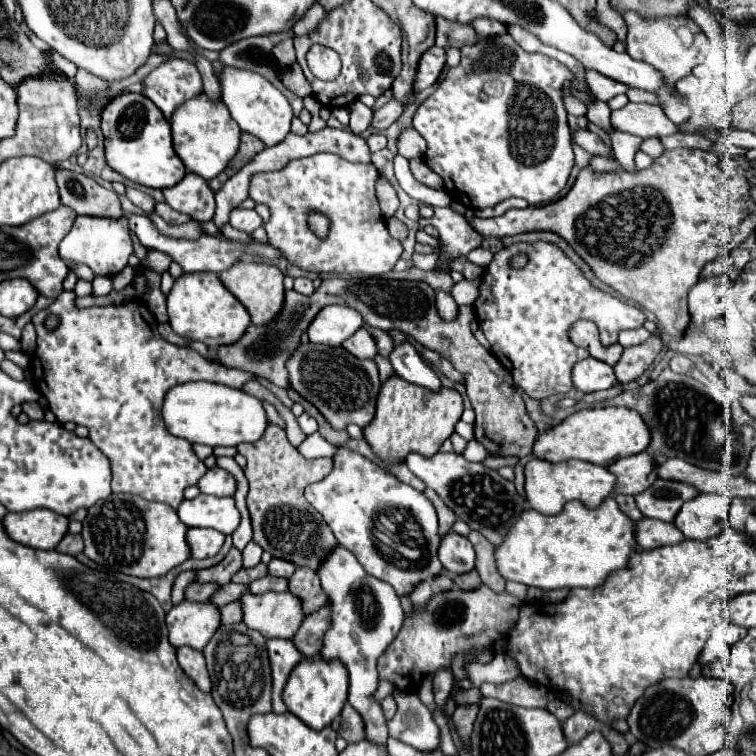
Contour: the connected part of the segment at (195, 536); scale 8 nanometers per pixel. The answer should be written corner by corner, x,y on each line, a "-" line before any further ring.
188,529
186,541
190,545
192,557
196,557
196,559
214,557
224,543
224,533
220,533
216,529

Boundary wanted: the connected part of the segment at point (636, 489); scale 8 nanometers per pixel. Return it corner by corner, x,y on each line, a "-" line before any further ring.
636,453
608,465
608,471
616,477
616,495
638,495
648,489
656,479
656,463
648,453

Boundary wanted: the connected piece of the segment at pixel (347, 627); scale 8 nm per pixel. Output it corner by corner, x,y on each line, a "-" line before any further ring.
336,545
336,551
332,551
332,555
324,559
324,563
320,563
318,577
324,591
328,593
328,603
332,607
332,627
324,637
324,647
320,653
324,659
340,659
348,667
348,701
366,723
366,739
384,745
388,739
386,719
382,715
380,703
372,699
372,693
378,687
376,661
396,637
404,621
400,597
396,595
392,585
368,575
358,559
342,545

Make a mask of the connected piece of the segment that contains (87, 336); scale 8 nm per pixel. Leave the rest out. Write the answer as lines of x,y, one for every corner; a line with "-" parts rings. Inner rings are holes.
62,291
50,307
38,311
32,317
32,323
38,333
38,347
32,357
34,383
38,385
40,393
48,399
50,411
54,411
60,423
72,421
88,427
90,441
112,463
112,493
132,493
146,501
160,501
178,509
180,501
184,499
182,491
188,485
198,483
198,479
206,473
206,465
194,455
192,443
174,437
164,429
160,409
166,391
174,385
188,381
216,381
240,389
254,375
240,369
224,367
216,361
210,363
190,347
178,347
164,341
156,329
158,321
142,301
132,301
128,305
80,309
76,307
74,291
-
50,313
56,313
60,317
60,325
56,331
48,331
44,327
44,319
-
68,359
84,359
84,361
78,361
68,369
-
112,359
132,359
132,371
128,367
116,365

